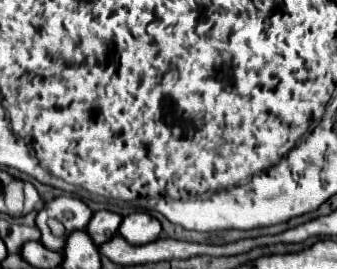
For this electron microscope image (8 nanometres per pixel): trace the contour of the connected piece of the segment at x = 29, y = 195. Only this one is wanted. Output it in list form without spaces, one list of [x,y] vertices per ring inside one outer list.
[[[23,181],[23,191],[25,191],[25,209],[23,209],[19,215],[27,215],[27,213],[31,213],[31,211],[41,203],[41,197],[39,197],[37,189],[33,187],[33,183]]]

